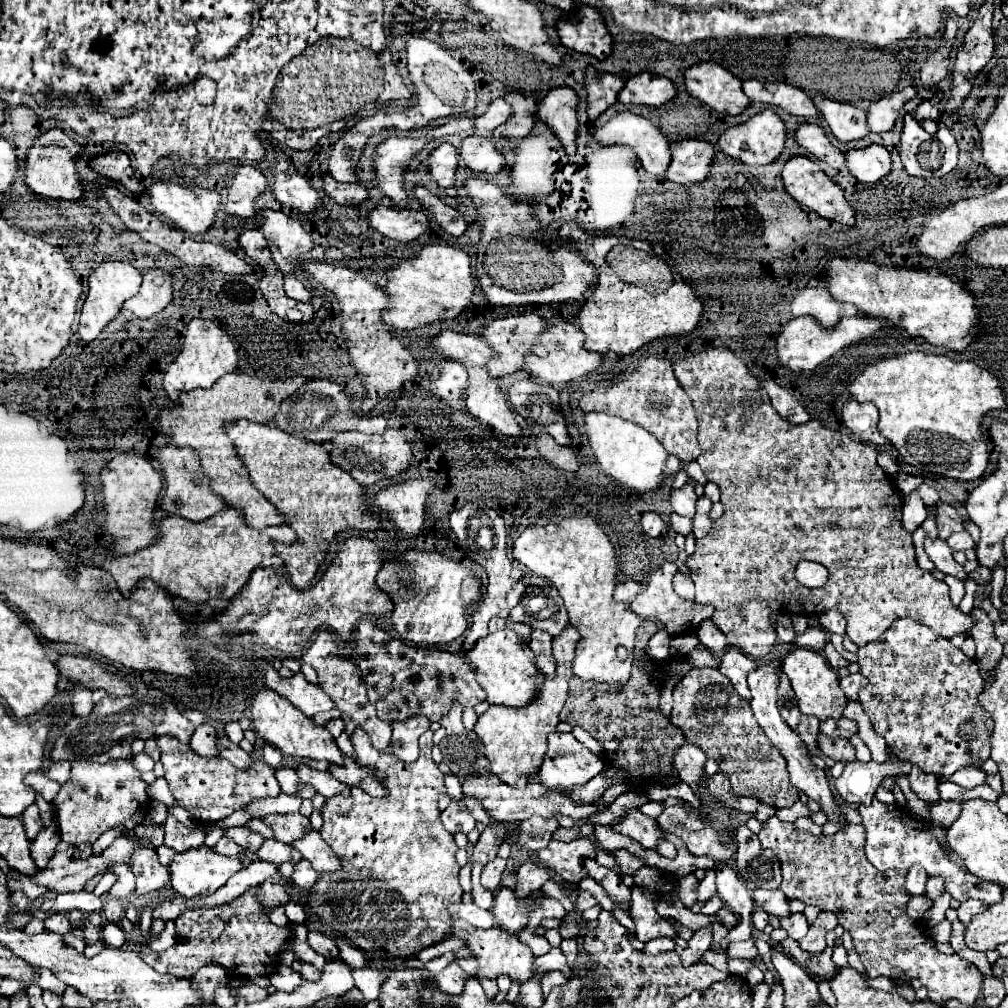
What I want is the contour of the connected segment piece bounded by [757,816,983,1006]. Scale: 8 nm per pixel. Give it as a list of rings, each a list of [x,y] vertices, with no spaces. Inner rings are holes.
[[[771,816],[757,836],[765,848],[771,848],[779,856],[783,870],[779,888],[783,894],[789,900],[801,900],[807,906],[811,904],[825,912],[833,912],[839,924],[851,934],[867,976],[887,976],[891,980],[917,978],[929,990],[929,998],[943,1004],[955,998],[971,1006],[979,998],[983,974],[957,954],[941,954],[935,948],[935,942],[927,936],[927,926],[923,922],[919,926],[917,920],[907,916],[907,902],[911,898],[905,890],[907,872],[879,872],[867,860],[863,850],[863,824],[847,824],[833,836],[813,836]]]

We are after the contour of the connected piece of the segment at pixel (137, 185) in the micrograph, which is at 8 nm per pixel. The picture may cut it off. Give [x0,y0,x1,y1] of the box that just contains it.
[89,152,145,194]

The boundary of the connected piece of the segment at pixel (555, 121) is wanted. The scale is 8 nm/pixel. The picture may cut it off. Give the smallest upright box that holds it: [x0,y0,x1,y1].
[545,88,579,156]

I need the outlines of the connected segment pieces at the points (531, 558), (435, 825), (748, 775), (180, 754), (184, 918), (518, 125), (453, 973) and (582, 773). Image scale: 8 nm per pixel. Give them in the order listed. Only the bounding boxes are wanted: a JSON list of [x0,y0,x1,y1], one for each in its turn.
[[513,518,643,686],[305,730,463,958],[671,668,799,808],[159,736,279,824],[151,888,291,980],[493,94,537,138],[435,962,469,994],[539,734,605,788]]

